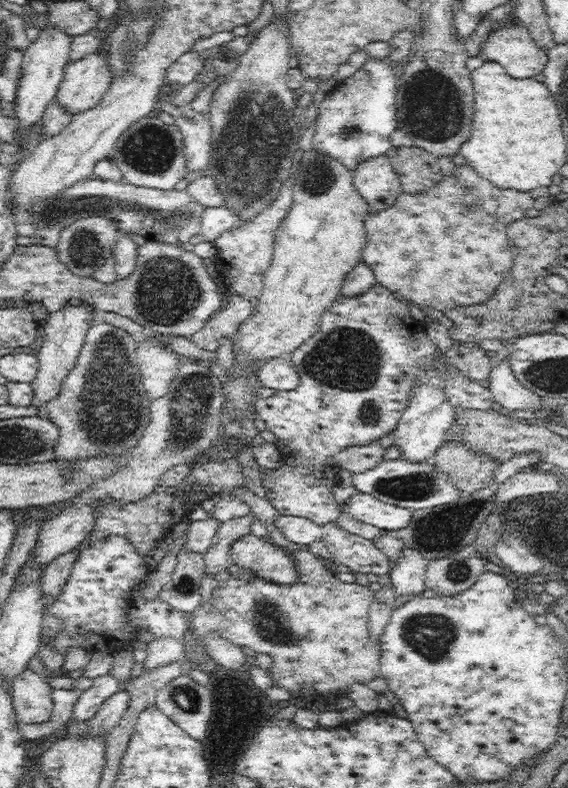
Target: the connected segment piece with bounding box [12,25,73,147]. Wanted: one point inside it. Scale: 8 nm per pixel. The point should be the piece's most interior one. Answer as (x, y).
(44, 63)

